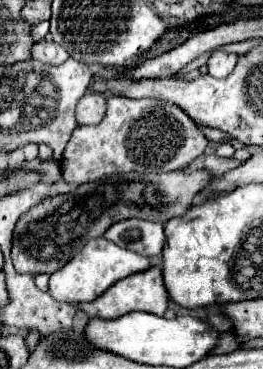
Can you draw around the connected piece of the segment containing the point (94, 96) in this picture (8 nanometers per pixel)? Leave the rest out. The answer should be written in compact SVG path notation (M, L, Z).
M86 93L76 107L78 125L98 125L106 111L106 95L102 93Z

